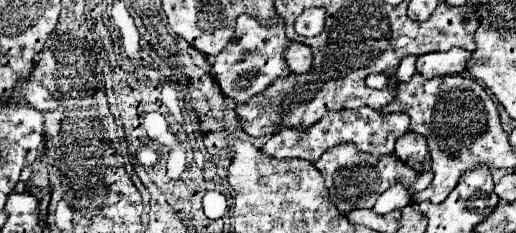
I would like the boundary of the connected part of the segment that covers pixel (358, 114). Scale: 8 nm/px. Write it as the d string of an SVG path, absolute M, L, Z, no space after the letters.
M369 107L345 109L345 111L337 111L337 113L325 113L309 129L303 129L303 131L283 129L283 131L279 131L263 145L261 151L265 155L275 157L275 159L299 157L299 159L307 159L307 161L315 163L321 157L321 153L331 149L333 145L343 143L343 141L353 141L359 151L367 151L373 155L387 155L387 153L393 153L397 137L405 135L407 127L409 127L409 117L405 117L405 113L383 113L383 111L375 111Z

